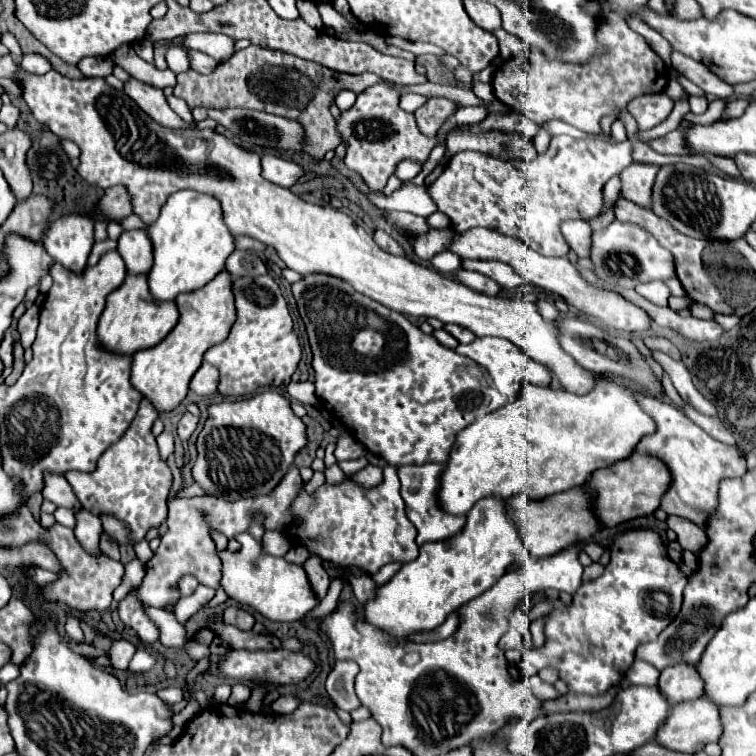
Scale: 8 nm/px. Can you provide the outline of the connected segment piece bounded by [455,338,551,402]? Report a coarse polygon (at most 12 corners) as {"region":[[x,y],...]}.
{"region":[[475,338],[455,352],[489,372],[513,402],[523,380],[549,386],[549,370],[509,340]]}

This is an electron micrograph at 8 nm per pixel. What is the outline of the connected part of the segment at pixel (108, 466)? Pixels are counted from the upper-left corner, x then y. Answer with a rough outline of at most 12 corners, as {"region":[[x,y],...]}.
{"region":[[143,398],[93,472],[67,482],[91,514],[117,514],[129,544],[167,518],[173,474]]}

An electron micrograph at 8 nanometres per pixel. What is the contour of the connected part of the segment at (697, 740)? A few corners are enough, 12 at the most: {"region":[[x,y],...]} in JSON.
{"region":[[679,702],[657,732],[669,750],[697,754],[721,738],[719,706]]}

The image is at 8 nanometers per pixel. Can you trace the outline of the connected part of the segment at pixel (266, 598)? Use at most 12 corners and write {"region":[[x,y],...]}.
{"region":[[217,550],[221,588],[267,620],[295,622],[317,606],[301,566],[263,552]]}

